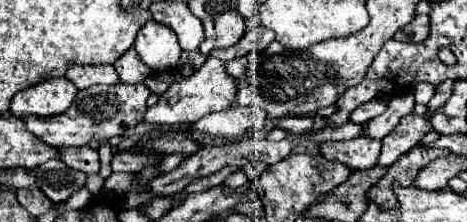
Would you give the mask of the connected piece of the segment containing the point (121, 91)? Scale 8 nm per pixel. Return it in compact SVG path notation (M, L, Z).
M112 84L112 86L90 86L84 94L76 94L74 104L58 116L38 118L38 116L22 116L26 128L54 148L68 148L68 146L86 146L92 140L108 140L116 134L124 134L128 128L134 128L142 122L146 112L146 100L150 90L146 84Z

